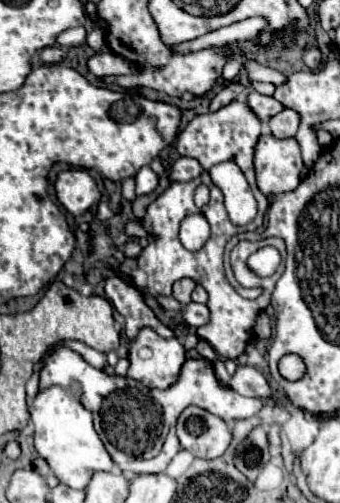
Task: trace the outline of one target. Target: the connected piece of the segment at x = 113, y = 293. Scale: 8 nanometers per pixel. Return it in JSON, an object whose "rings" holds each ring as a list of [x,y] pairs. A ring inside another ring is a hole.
{"rings":[[[112,276],[106,280],[104,290],[106,290],[106,298],[112,302],[112,306],[126,318],[124,332],[130,340],[134,338],[134,334],[138,334],[138,330],[142,326],[150,326],[166,338],[172,336],[170,328],[162,326],[162,322],[156,318],[154,310],[144,302],[142,292],[136,286],[132,286],[130,282],[126,282],[120,276]]]}

